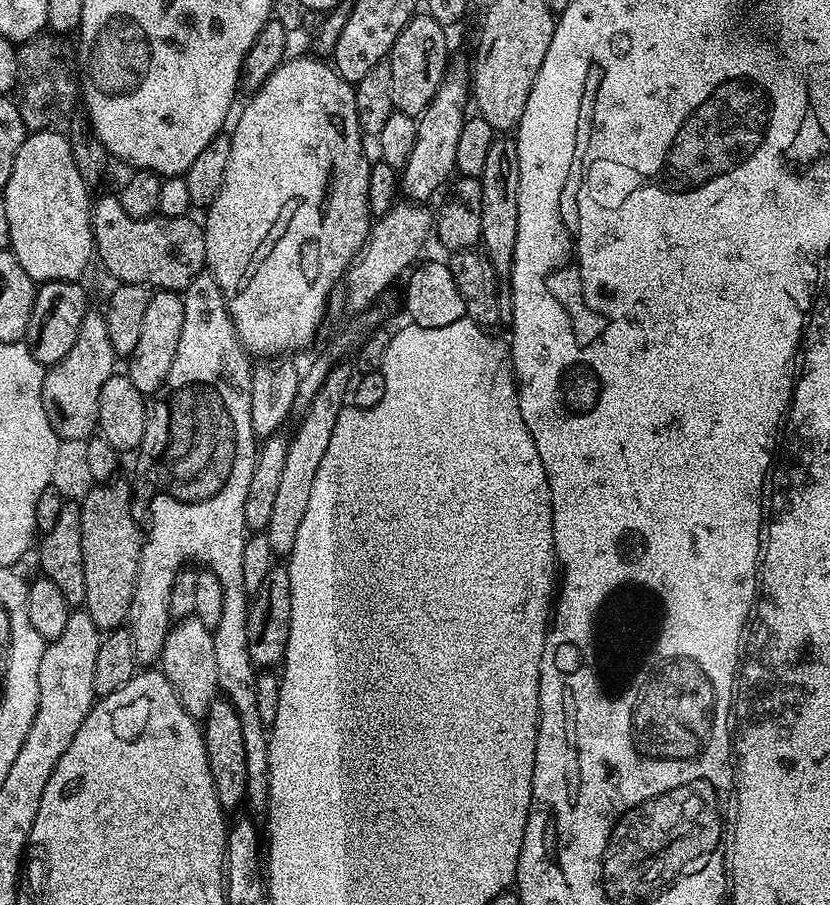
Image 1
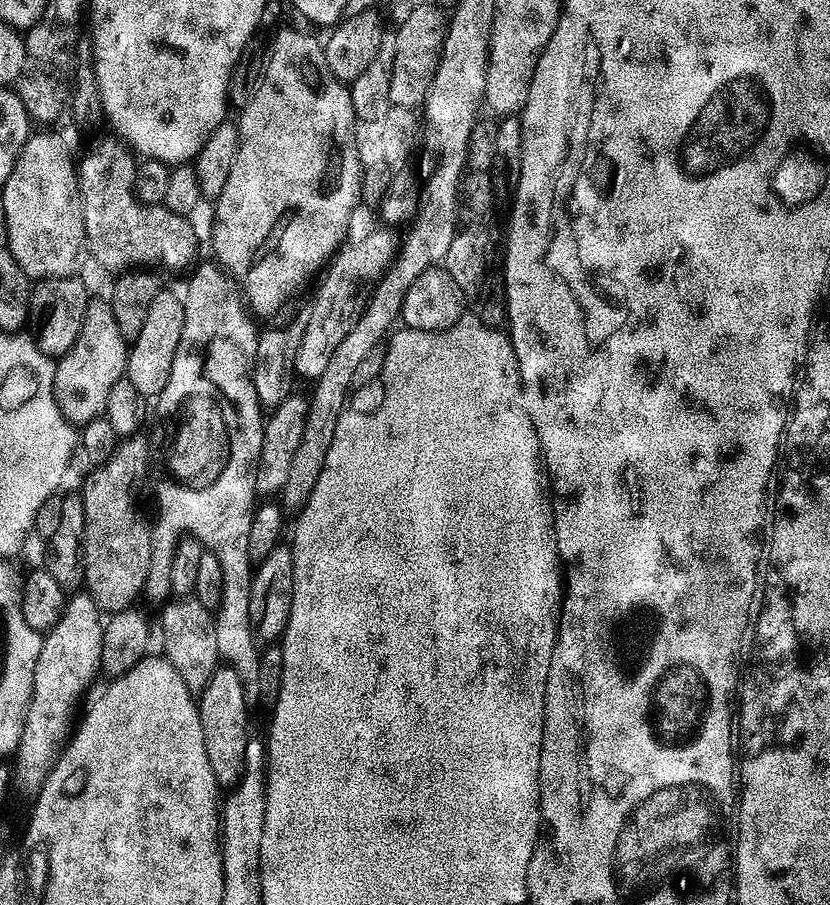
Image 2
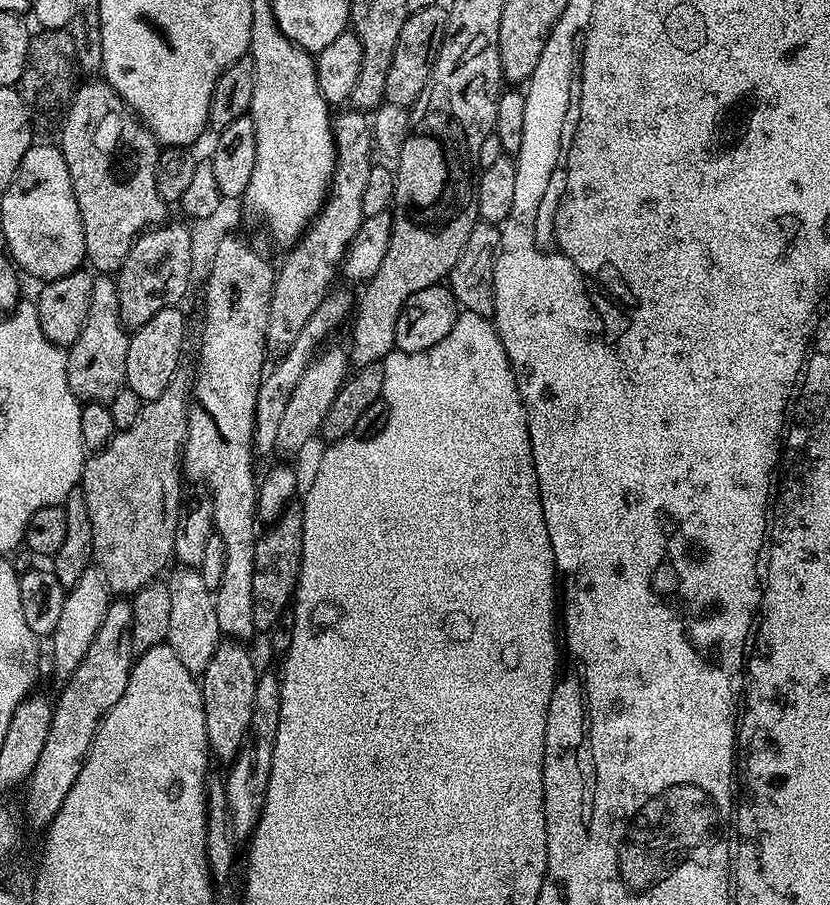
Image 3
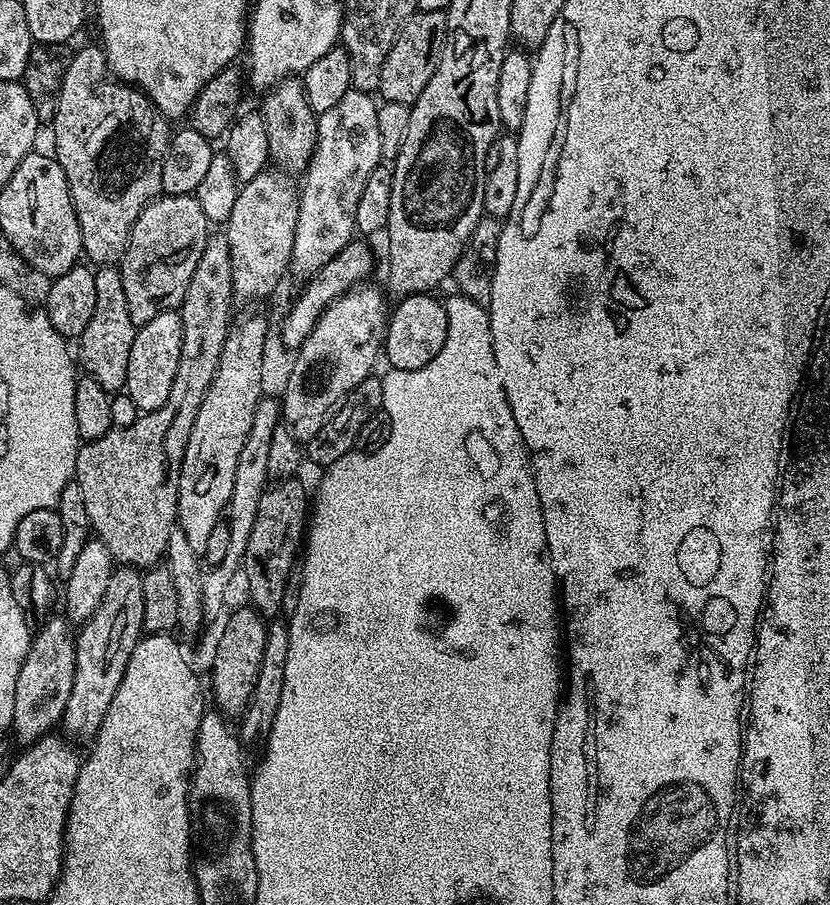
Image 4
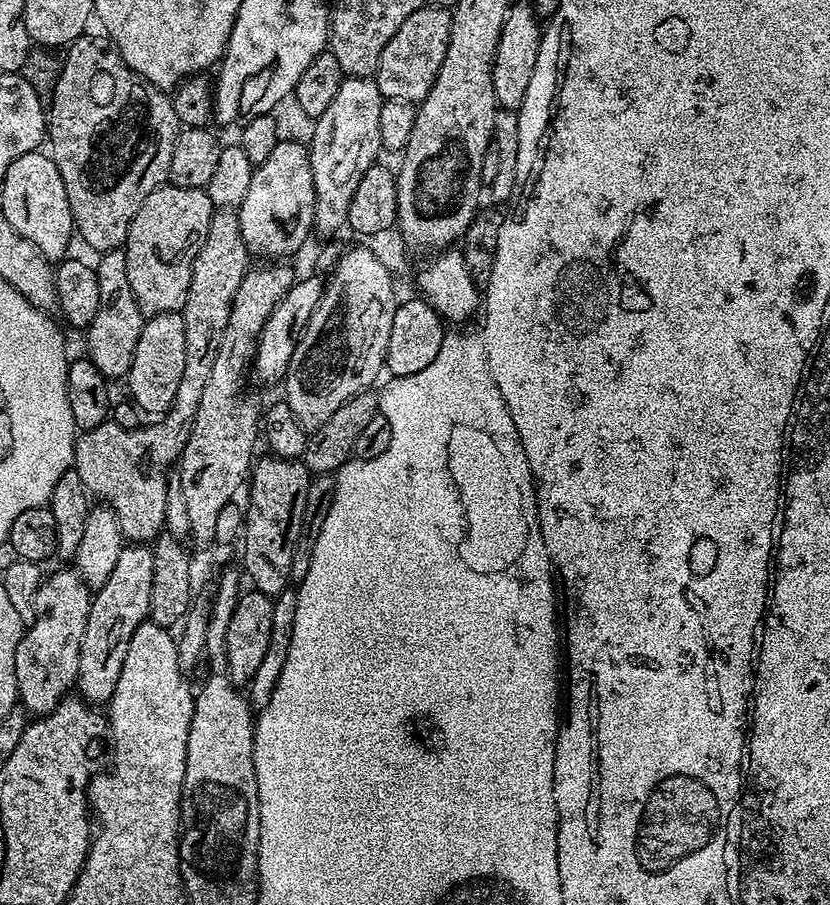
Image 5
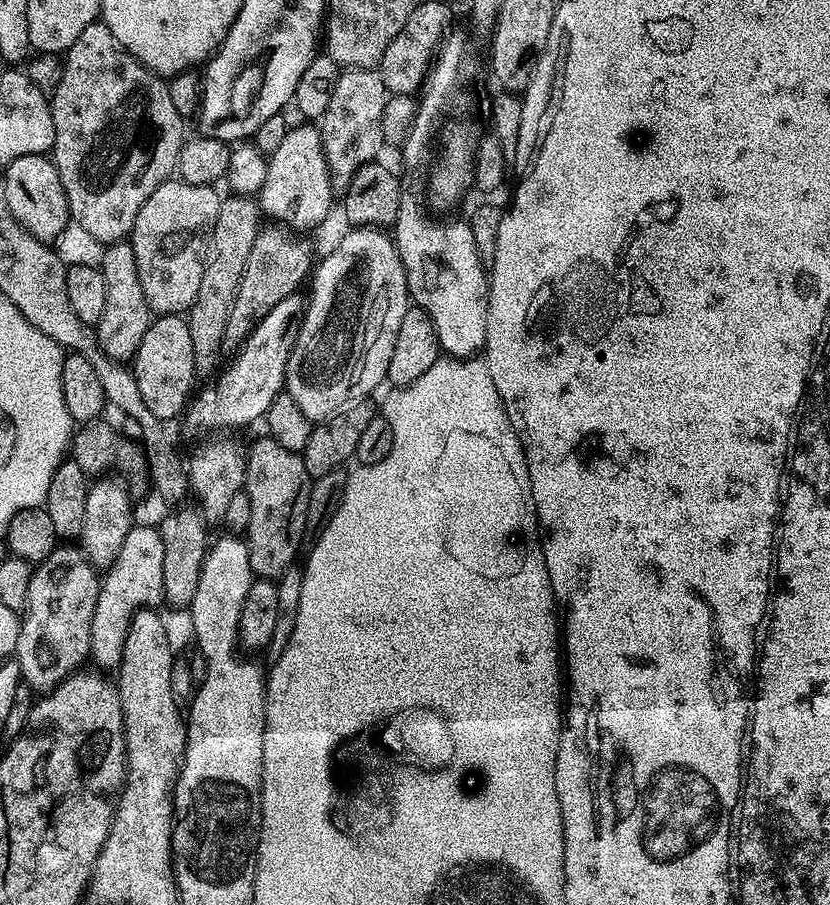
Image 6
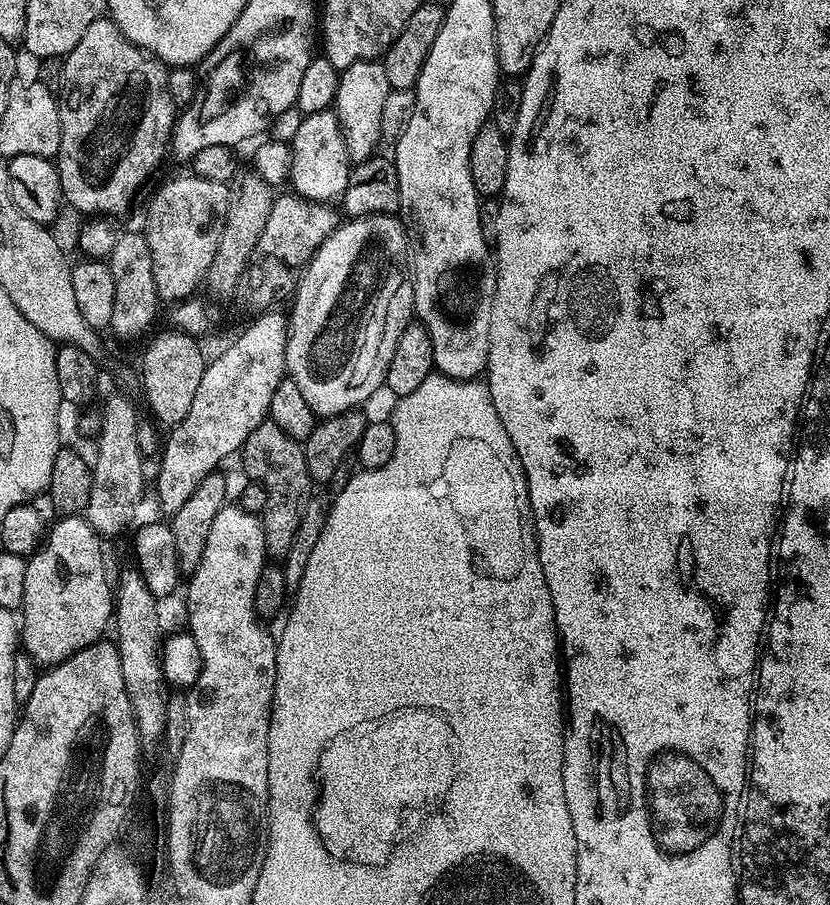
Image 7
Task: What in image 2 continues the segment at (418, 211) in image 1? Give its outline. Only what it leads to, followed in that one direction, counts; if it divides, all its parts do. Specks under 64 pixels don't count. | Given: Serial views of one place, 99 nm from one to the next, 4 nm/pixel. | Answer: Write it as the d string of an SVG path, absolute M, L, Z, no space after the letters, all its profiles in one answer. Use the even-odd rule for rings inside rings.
M368 236L361 244L348 242L339 249L338 255L331 261L332 269L319 277L320 289L307 309L310 318L306 321L302 342L292 359L291 371L295 375L297 372L307 382L314 382L322 374L322 370L326 370L335 348L342 343L342 338L346 338L346 334L350 334L350 329L354 322L358 322L362 310L366 310L368 299L372 297L377 282L383 278L384 271L392 263L393 255L394 240L392 244L388 236L381 240L376 236Z

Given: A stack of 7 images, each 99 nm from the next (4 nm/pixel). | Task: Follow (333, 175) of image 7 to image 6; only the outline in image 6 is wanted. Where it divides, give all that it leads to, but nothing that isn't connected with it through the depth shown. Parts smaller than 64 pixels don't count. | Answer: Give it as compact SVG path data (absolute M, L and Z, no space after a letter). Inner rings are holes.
M300 122L300 125L289 127L286 138L282 138L282 143L278 150L274 150L268 156L268 170L266 182L260 187L258 193L258 203L265 217L276 222L287 222L289 227L297 230L308 230L315 224L320 224L332 212L332 192L334 185L332 174L328 168L326 154L319 127L312 122Z

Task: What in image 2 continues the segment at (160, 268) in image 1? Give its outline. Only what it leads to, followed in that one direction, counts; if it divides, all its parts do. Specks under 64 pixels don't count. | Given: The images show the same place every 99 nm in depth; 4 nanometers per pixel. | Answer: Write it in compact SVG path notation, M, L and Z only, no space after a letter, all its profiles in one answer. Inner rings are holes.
M119 139L100 140L84 157L78 160L80 201L82 202L82 222L84 223L84 243L87 255L104 272L123 274L141 266L162 264L166 268L184 268L197 259L196 232L192 220L174 214L163 204L144 204L136 196L137 157L131 148Z

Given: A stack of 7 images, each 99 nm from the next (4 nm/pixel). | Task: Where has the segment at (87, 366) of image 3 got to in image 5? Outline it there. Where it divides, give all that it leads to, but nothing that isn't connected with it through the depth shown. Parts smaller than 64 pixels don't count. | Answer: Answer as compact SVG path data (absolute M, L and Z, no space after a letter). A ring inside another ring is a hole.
M123 251L105 252L97 260L100 261L95 261L94 267L98 278L98 314L94 314L94 322L90 322L86 330L86 356L94 362L94 366L98 366L105 378L124 378L134 362L134 350L138 346L138 338L142 334L146 318L141 314L134 298L134 290L130 290L130 278L126 278L126 258Z

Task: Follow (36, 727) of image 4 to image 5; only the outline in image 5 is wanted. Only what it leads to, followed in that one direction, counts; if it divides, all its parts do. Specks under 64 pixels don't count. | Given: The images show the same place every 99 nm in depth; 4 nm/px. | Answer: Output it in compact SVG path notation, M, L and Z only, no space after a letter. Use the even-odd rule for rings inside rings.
M64 566L61 572L41 579L35 619L27 625L14 658L16 695L24 711L33 717L53 712L71 693L68 691L73 691L82 650L82 634L86 634L86 618L91 604L90 590L71 567Z

